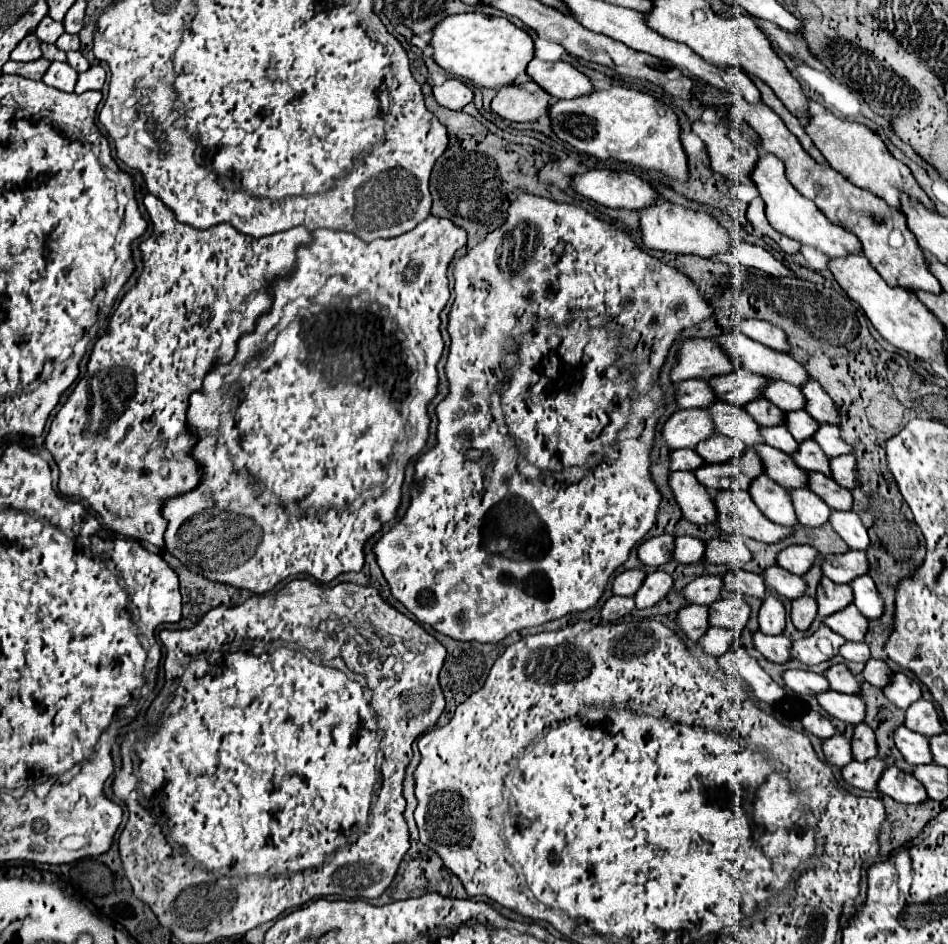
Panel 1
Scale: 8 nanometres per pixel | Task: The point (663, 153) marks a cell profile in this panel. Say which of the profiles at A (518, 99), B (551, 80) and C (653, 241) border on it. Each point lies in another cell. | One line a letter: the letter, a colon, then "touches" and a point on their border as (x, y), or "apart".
A: touches (549, 108)
B: touches (575, 98)
C: apart

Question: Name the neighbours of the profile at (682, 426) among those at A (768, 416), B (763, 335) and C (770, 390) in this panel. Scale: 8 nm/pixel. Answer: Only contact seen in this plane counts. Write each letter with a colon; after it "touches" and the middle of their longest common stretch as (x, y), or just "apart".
A: apart
B: apart
C: apart

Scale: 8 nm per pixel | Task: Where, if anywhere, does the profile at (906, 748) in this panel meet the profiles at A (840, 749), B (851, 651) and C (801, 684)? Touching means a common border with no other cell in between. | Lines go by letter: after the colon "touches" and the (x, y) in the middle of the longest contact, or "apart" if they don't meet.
A: apart
B: apart
C: apart

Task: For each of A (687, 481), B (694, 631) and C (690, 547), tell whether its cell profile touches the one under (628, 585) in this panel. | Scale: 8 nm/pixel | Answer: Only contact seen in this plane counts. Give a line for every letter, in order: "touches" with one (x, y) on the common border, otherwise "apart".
A: apart
B: apart
C: apart

